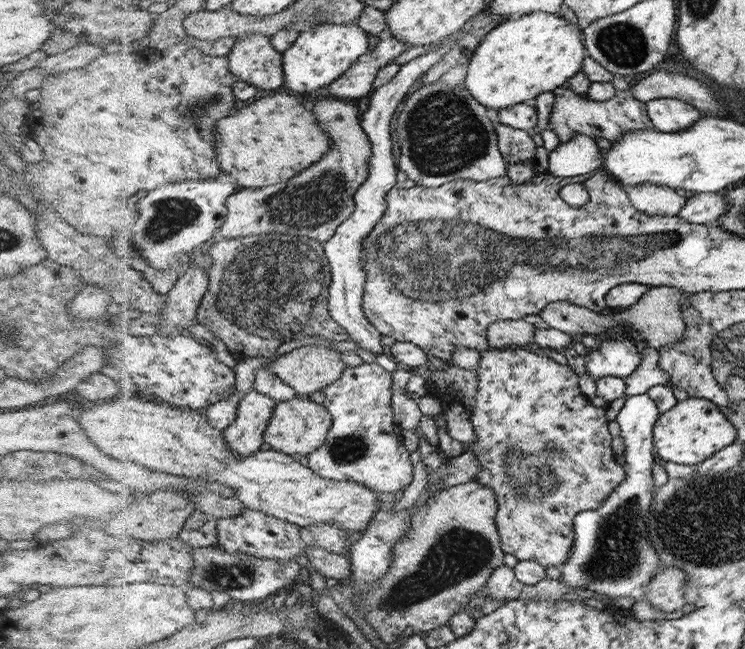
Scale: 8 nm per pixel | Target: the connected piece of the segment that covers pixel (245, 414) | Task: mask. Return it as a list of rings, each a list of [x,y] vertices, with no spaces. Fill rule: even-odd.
[[[252,390],[241,402],[238,420],[225,431],[231,449],[241,457],[251,457],[263,450],[265,434],[275,415],[279,402]]]

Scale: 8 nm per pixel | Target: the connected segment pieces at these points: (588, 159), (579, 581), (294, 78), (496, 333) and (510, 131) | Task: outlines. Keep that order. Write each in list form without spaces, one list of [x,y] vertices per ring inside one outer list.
[[[575,134],[570,141],[560,143],[549,154],[548,172],[557,177],[591,173],[600,168],[603,153],[595,139],[585,134]]]
[[[646,393],[626,397],[626,401],[616,422],[620,425],[621,438],[624,441],[625,464],[627,464],[627,480],[623,482],[606,502],[596,510],[584,511],[574,518],[576,541],[568,562],[560,566],[562,572],[559,581],[571,586],[571,588],[587,588],[593,593],[606,594],[613,599],[632,596],[632,590],[638,590],[646,586],[662,568],[658,554],[652,548],[652,542],[648,538],[647,516],[649,515],[653,501],[654,480],[652,479],[652,464],[654,464],[653,428],[660,416],[658,405]]]
[[[358,22],[346,25],[320,23],[314,29],[303,31],[294,46],[284,53],[287,87],[296,94],[316,93],[336,82],[368,52],[368,34]]]
[[[524,319],[498,320],[489,325],[490,349],[516,348],[533,342],[535,328]]]
[[[499,122],[495,127],[499,133],[499,147],[506,162],[522,163],[532,160],[537,147],[530,137],[531,132],[515,129]]]

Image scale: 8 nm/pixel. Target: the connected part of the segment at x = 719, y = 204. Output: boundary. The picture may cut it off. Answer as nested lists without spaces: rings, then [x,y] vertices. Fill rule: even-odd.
[[[723,190],[690,197],[677,216],[688,223],[711,226],[716,224],[724,214],[728,214],[728,200]]]

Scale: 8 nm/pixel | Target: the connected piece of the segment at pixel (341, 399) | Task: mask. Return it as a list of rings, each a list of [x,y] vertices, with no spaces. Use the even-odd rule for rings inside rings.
[[[363,363],[356,367],[347,367],[344,376],[336,384],[325,388],[327,399],[324,404],[333,412],[335,421],[328,440],[316,452],[308,455],[308,466],[320,476],[332,480],[354,480],[364,483],[378,494],[396,494],[412,482],[410,452],[404,448],[400,438],[400,428],[392,420],[392,376],[378,363]]]

